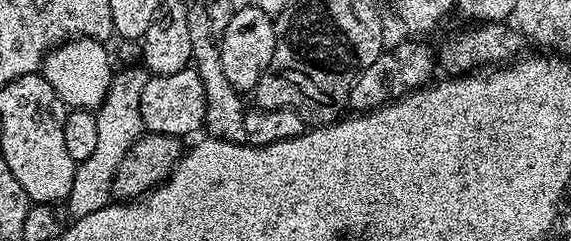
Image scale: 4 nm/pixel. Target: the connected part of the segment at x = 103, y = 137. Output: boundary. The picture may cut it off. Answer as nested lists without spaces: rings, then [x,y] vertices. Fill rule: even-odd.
[[[129,65],[120,69],[120,72],[118,70],[112,76],[106,97],[97,109],[96,150],[88,159],[78,162],[75,166],[72,190],[69,191],[65,202],[70,220],[84,218],[110,204],[113,197],[112,179],[115,178],[116,169],[128,153],[129,147],[139,140],[145,131],[140,113],[140,99],[149,75],[139,65]]]

